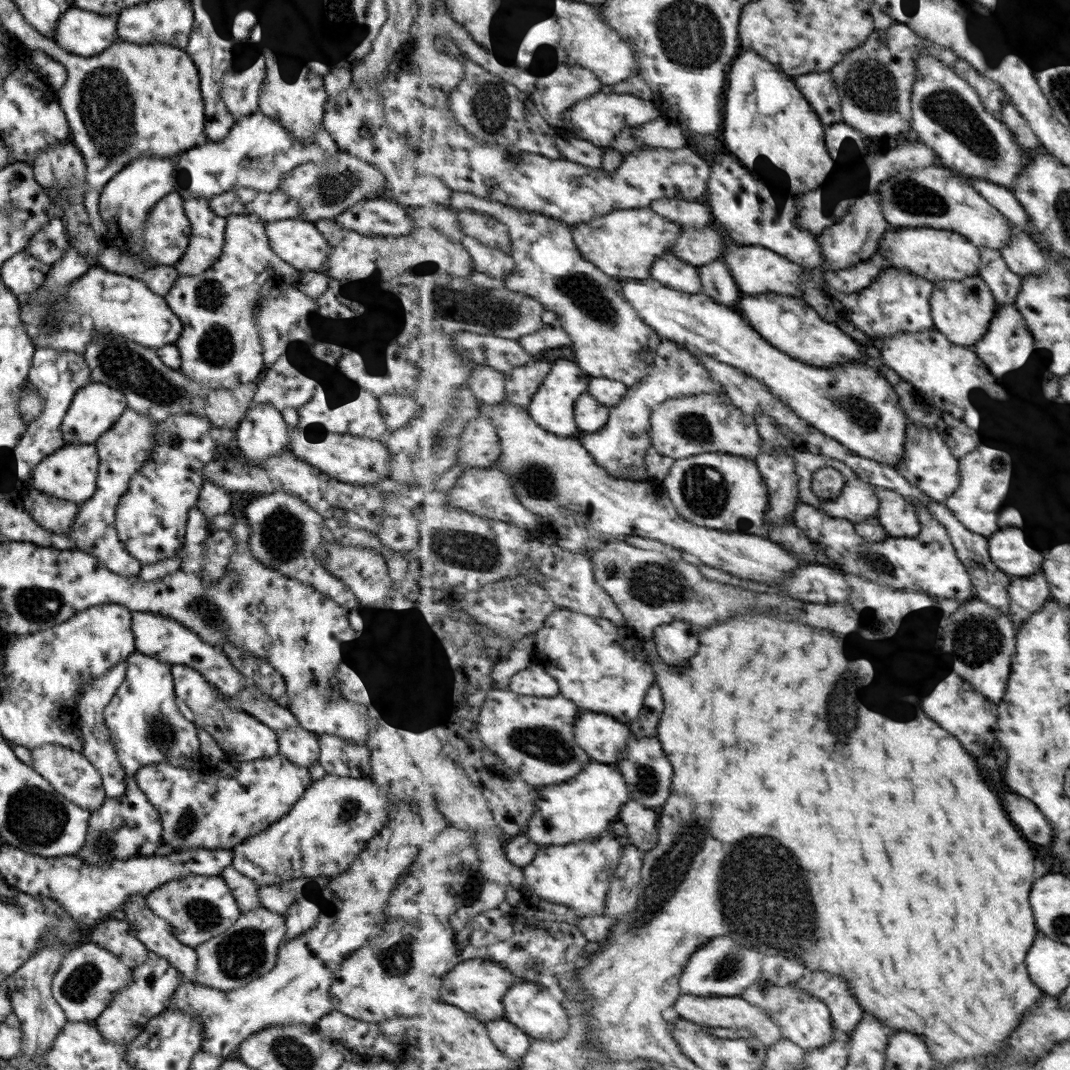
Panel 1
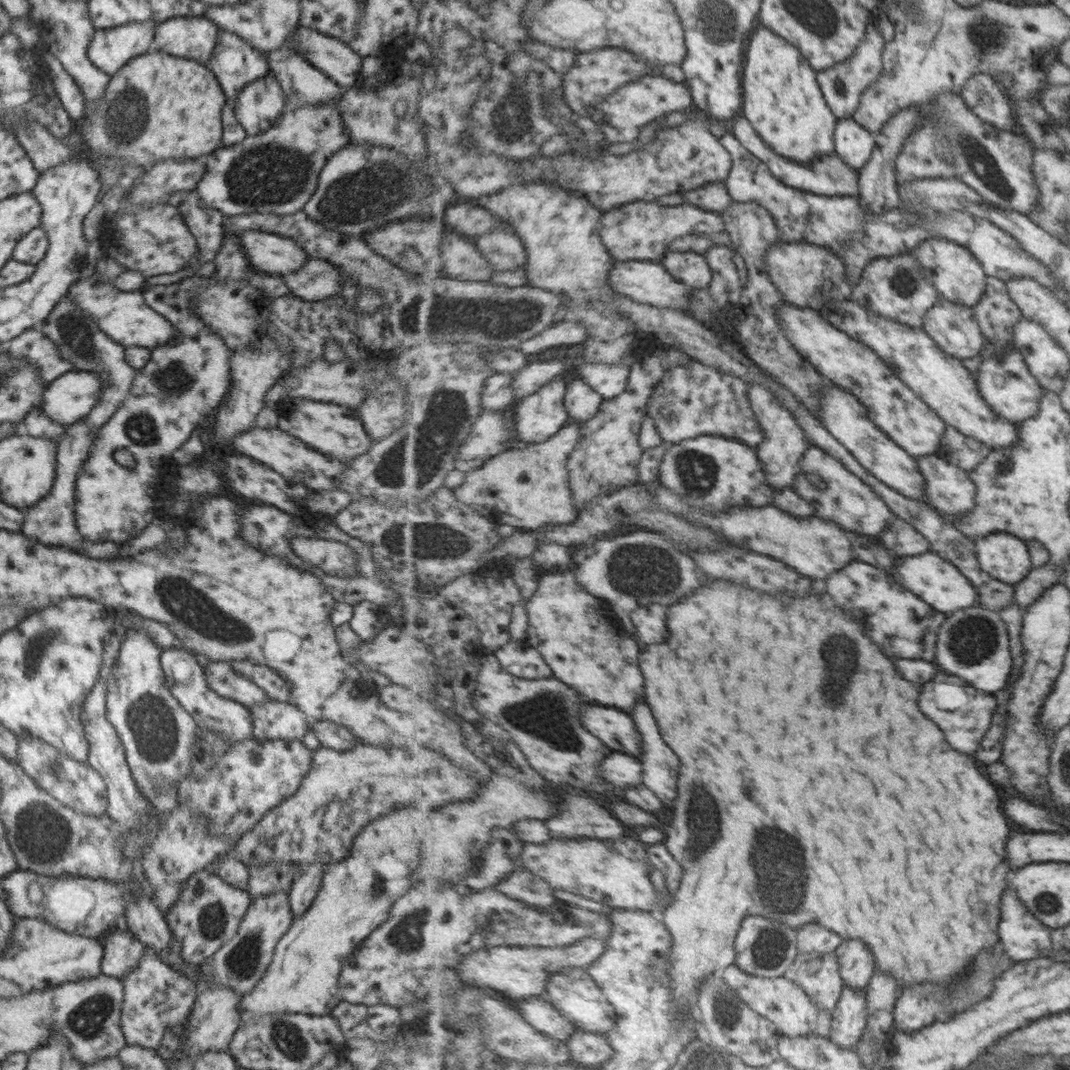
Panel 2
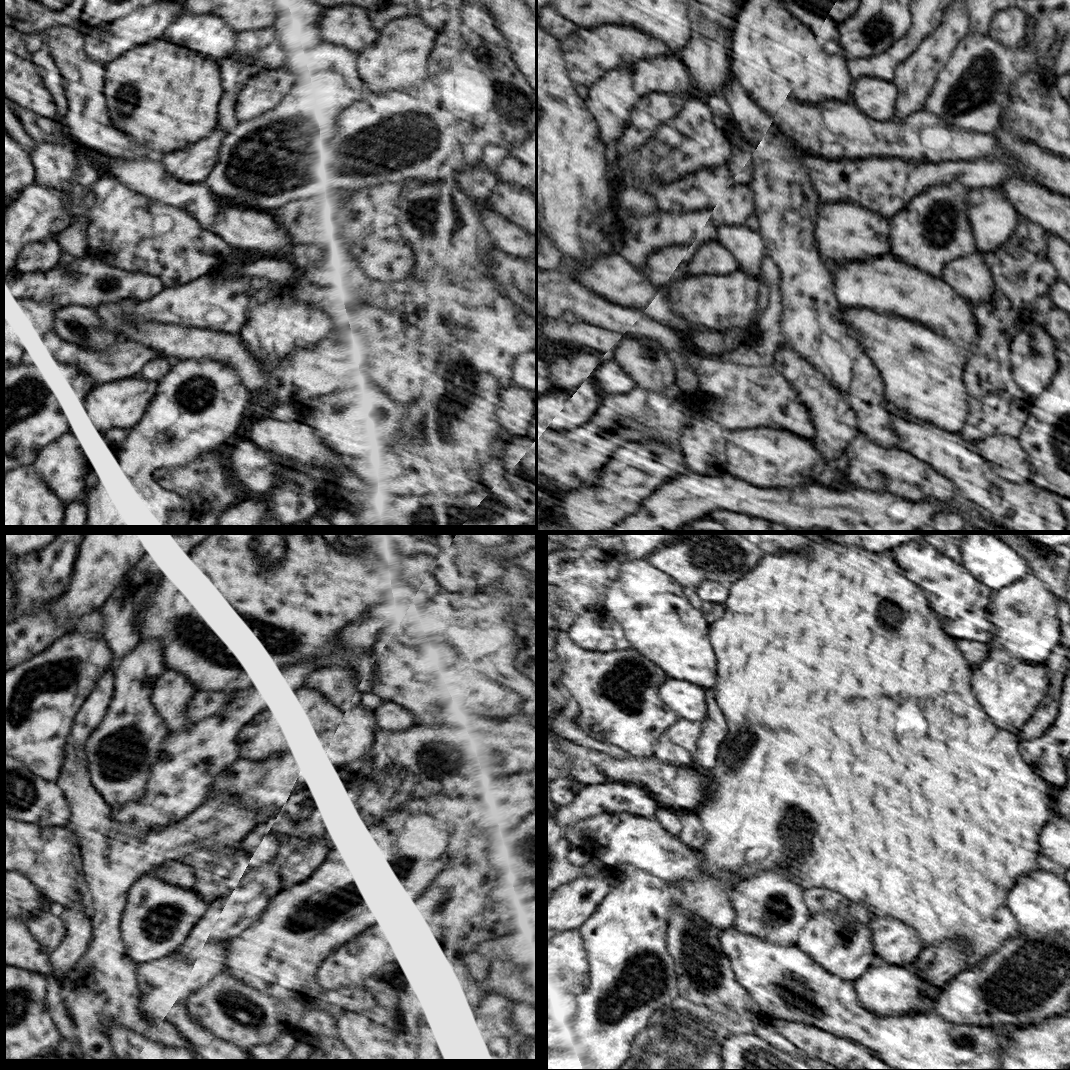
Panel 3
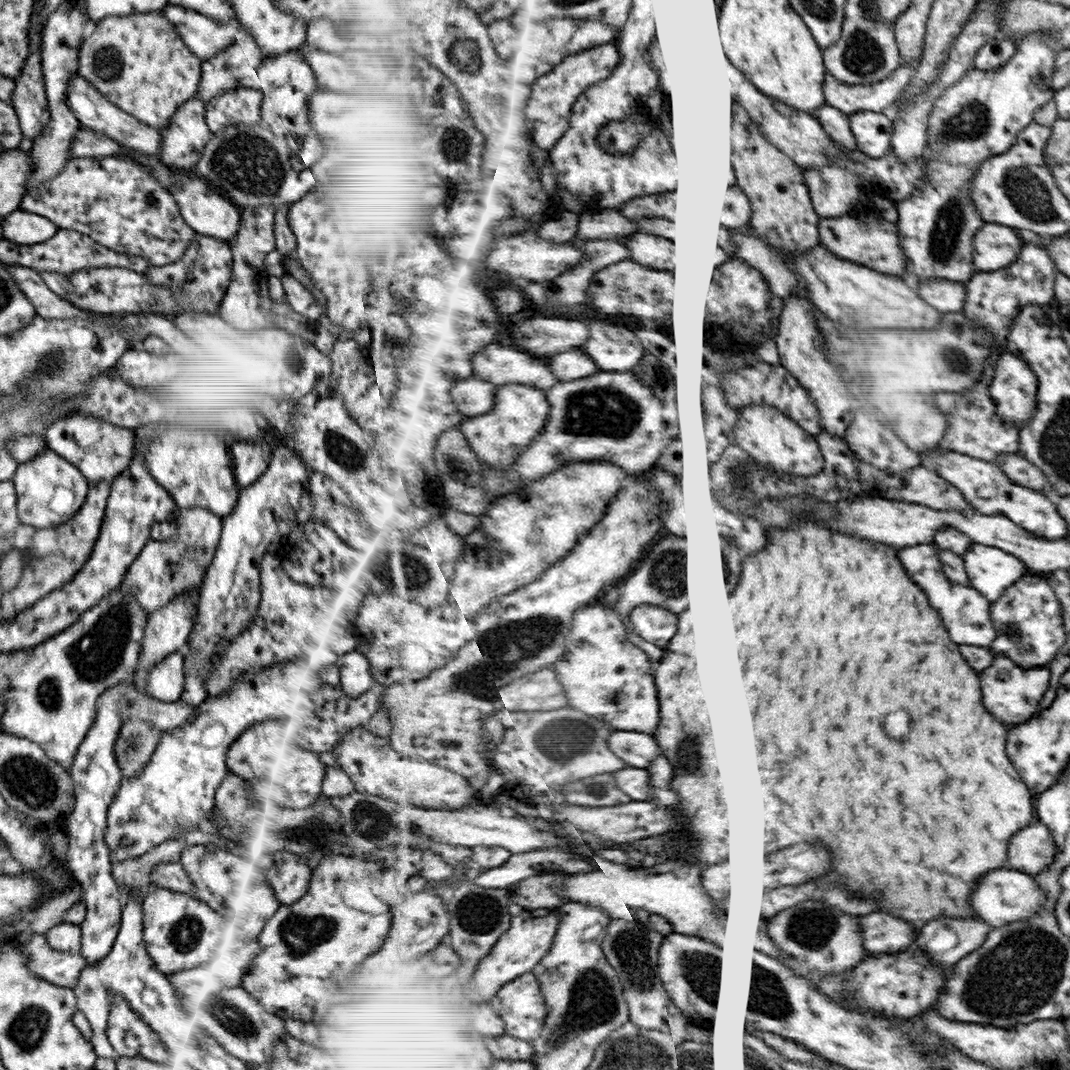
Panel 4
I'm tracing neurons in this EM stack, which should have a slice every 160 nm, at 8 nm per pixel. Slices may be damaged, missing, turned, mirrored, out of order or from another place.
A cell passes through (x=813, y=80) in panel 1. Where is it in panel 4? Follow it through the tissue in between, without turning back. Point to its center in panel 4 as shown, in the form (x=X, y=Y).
(x=870, y=49)

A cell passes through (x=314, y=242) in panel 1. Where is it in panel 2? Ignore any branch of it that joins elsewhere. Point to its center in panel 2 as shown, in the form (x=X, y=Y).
(x=271, y=254)

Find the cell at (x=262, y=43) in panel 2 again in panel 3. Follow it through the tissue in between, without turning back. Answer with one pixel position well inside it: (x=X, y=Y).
(x=247, y=0)

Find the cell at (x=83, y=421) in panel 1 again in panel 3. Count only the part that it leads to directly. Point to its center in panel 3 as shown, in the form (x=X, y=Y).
(x=119, y=404)

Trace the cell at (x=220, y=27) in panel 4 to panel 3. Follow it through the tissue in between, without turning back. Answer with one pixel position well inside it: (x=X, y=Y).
(x=207, y=35)

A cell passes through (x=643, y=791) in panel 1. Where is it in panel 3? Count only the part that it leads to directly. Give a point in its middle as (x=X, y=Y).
(x=716, y=728)

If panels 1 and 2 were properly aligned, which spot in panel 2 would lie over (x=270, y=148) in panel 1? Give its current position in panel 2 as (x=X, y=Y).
(x=281, y=164)

